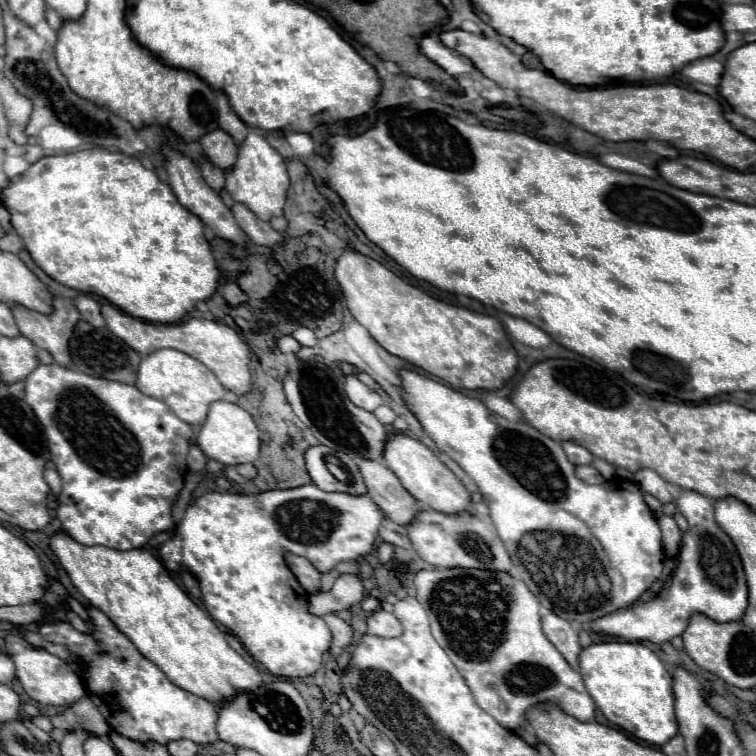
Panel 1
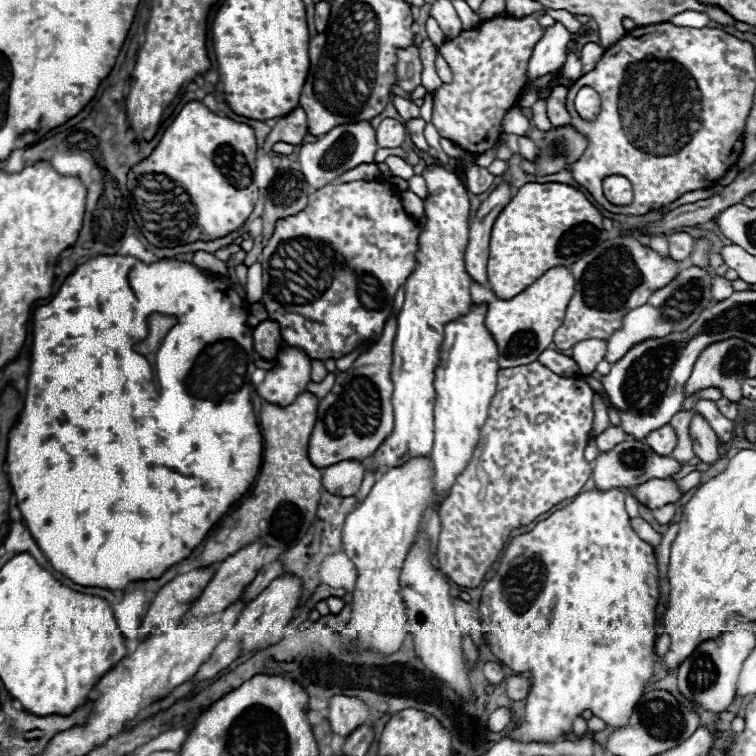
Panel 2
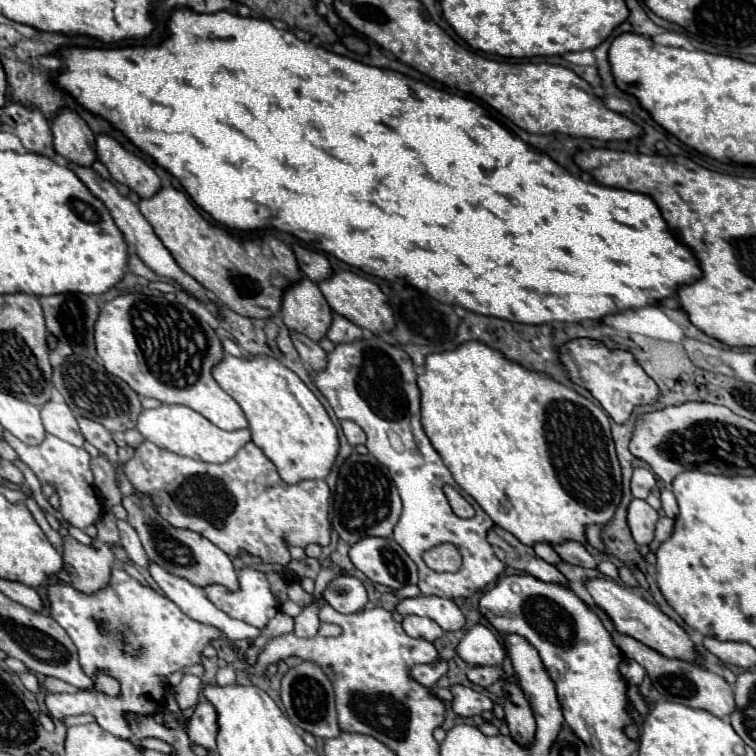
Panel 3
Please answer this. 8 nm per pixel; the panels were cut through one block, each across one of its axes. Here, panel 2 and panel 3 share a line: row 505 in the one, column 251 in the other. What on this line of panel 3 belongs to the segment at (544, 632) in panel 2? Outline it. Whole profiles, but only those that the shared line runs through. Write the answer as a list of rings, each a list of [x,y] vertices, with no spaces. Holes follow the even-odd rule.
[[[244,568],[238,572],[238,580],[238,592],[228,592],[222,586],[208,586],[204,588],[204,592],[226,614],[242,622],[248,622],[256,628],[266,626],[266,622],[278,612],[278,602],[270,592],[266,574]]]

